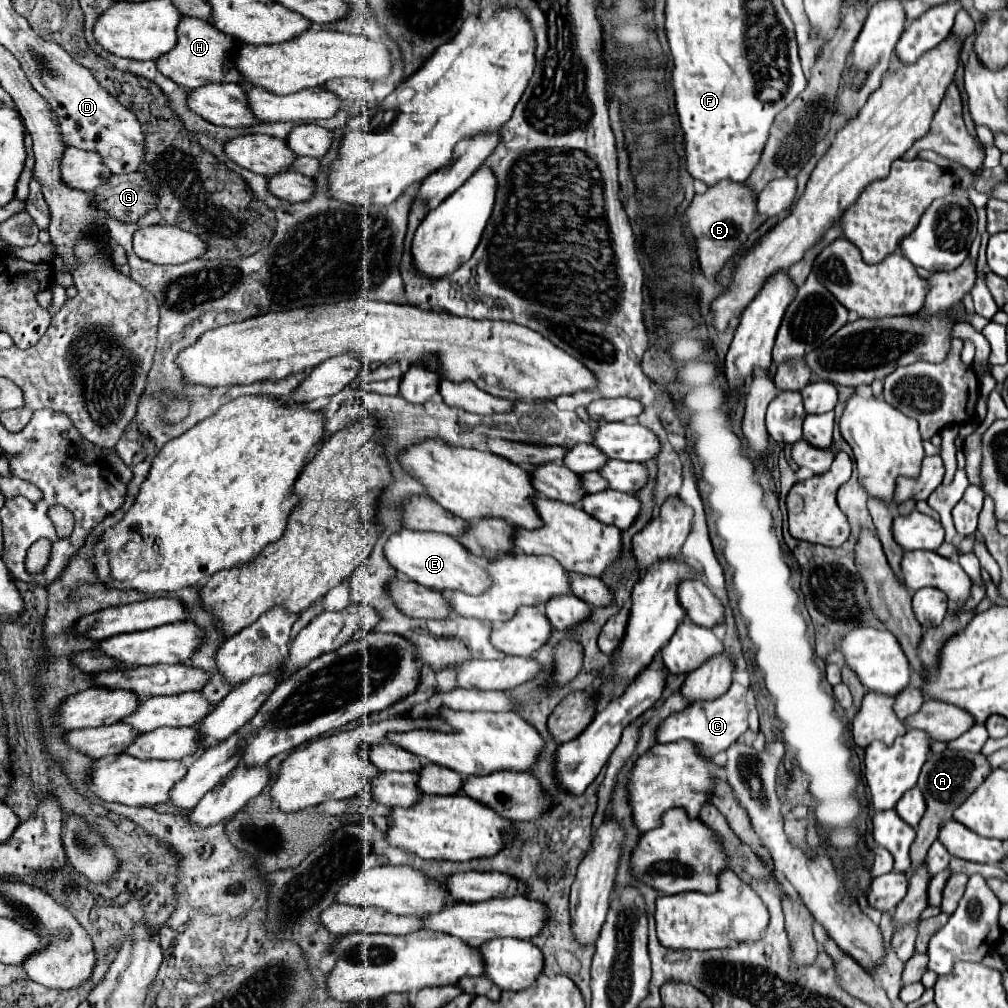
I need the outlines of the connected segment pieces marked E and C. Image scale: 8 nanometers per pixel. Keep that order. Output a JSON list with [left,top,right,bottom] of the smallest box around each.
[[383,529,489,595],[655,681,749,761]]

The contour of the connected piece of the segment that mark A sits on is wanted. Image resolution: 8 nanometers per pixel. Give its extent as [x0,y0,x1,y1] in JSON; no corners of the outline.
[907,751,991,877]

